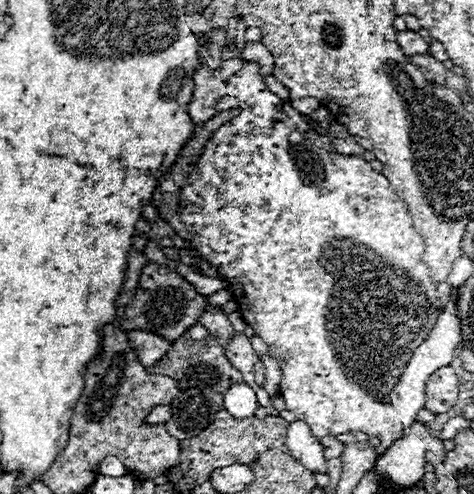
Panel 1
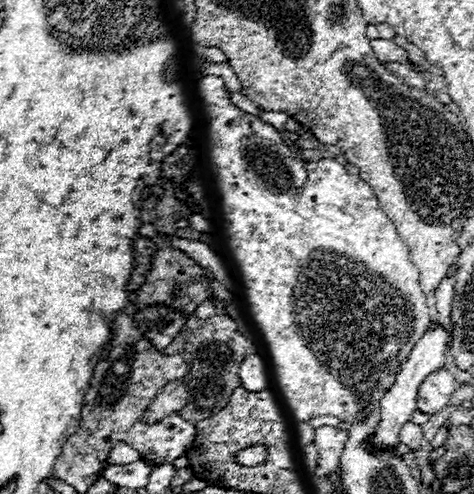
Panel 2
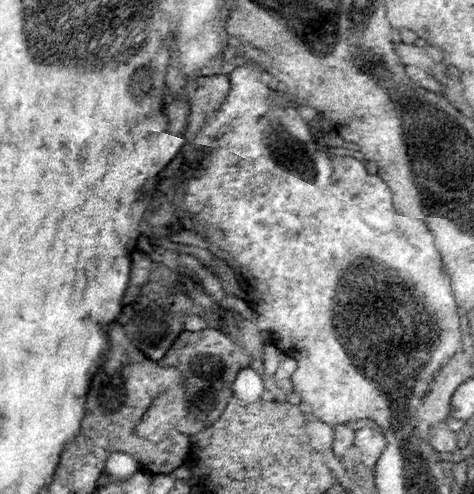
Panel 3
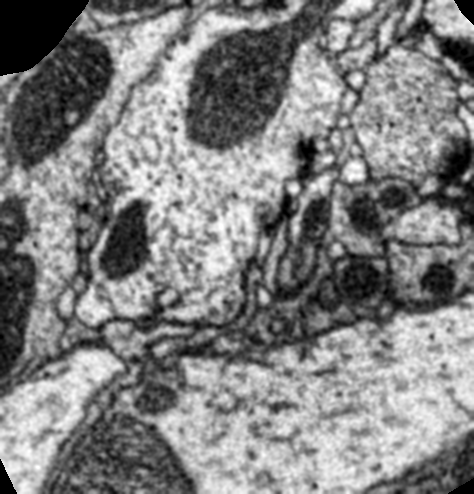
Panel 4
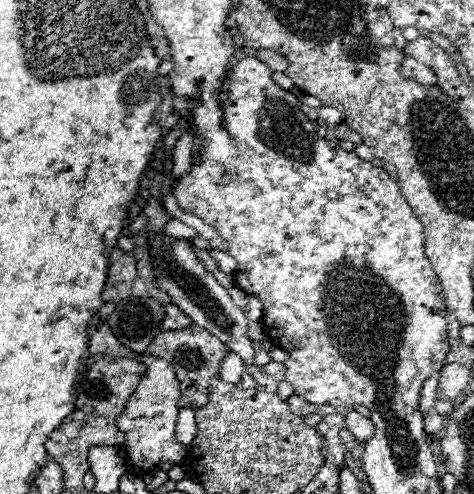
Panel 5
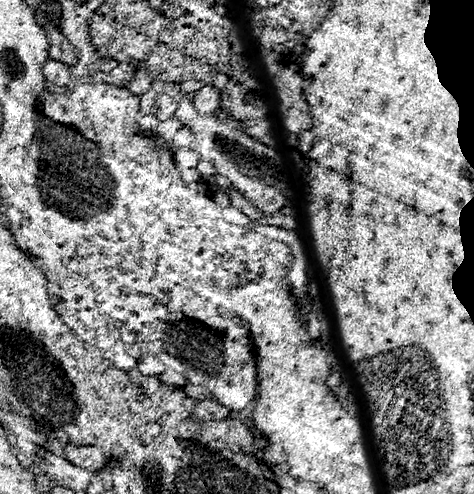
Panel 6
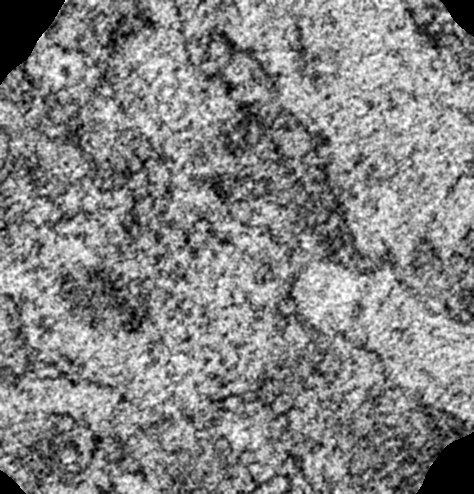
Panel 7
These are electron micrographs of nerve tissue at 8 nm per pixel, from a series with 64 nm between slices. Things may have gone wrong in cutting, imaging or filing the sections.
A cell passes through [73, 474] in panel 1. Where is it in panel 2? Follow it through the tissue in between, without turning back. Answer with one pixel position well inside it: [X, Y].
[129, 376]

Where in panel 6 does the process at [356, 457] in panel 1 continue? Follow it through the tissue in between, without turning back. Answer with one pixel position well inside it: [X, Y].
[54, 70]

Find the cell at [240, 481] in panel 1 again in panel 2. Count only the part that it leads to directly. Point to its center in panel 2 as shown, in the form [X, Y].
[253, 456]

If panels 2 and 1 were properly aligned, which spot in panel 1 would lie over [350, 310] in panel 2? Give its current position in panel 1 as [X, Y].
[363, 302]

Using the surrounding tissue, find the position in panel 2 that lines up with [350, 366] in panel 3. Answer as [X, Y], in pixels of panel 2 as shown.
[314, 361]

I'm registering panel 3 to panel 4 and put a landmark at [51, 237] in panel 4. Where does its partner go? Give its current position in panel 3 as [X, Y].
[331, 84]

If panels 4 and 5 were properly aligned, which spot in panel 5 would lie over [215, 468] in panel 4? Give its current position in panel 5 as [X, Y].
[48, 102]

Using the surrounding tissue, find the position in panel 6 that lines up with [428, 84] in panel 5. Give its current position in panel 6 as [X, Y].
[68, 445]

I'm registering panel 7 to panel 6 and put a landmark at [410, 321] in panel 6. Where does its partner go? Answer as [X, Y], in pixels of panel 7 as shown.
[471, 182]

